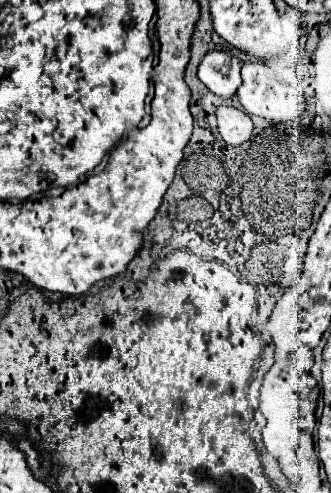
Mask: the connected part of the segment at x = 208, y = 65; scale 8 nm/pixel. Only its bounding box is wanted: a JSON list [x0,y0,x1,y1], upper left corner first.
[199,52,241,100]

